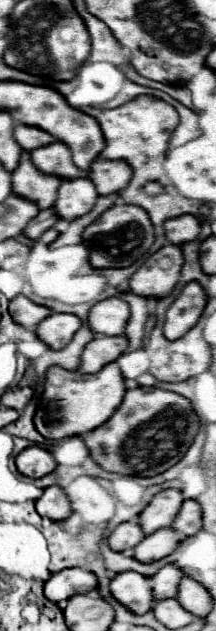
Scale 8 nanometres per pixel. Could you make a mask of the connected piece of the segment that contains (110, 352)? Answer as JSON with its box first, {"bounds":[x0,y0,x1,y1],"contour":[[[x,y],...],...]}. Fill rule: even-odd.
{"bounds":[80,336,128,374],"contour":[[[96,336],[92,342],[86,344],[82,352],[80,370],[84,374],[94,374],[102,366],[114,362],[128,346],[126,336]]]}

